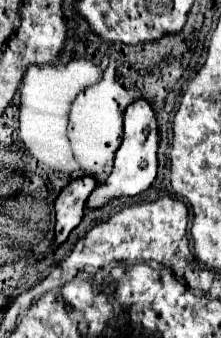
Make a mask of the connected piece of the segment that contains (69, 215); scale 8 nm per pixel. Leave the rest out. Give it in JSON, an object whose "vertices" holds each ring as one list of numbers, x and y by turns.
{"vertices":[[86,176,86,178,78,178,78,180,70,182,60,192,60,196,56,198,56,204,54,204,56,228,54,228,52,250,56,250,68,238,68,234,80,224,80,220,84,216,84,202,94,188,96,188,94,178]]}

